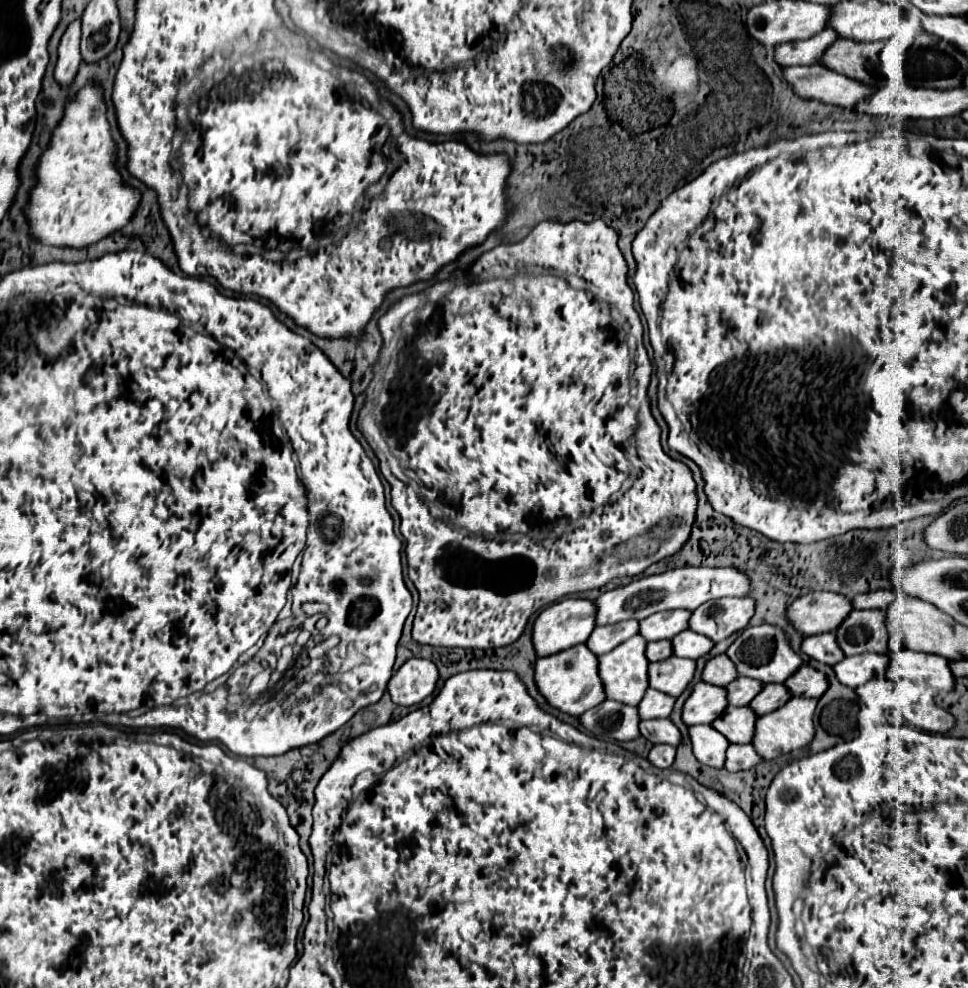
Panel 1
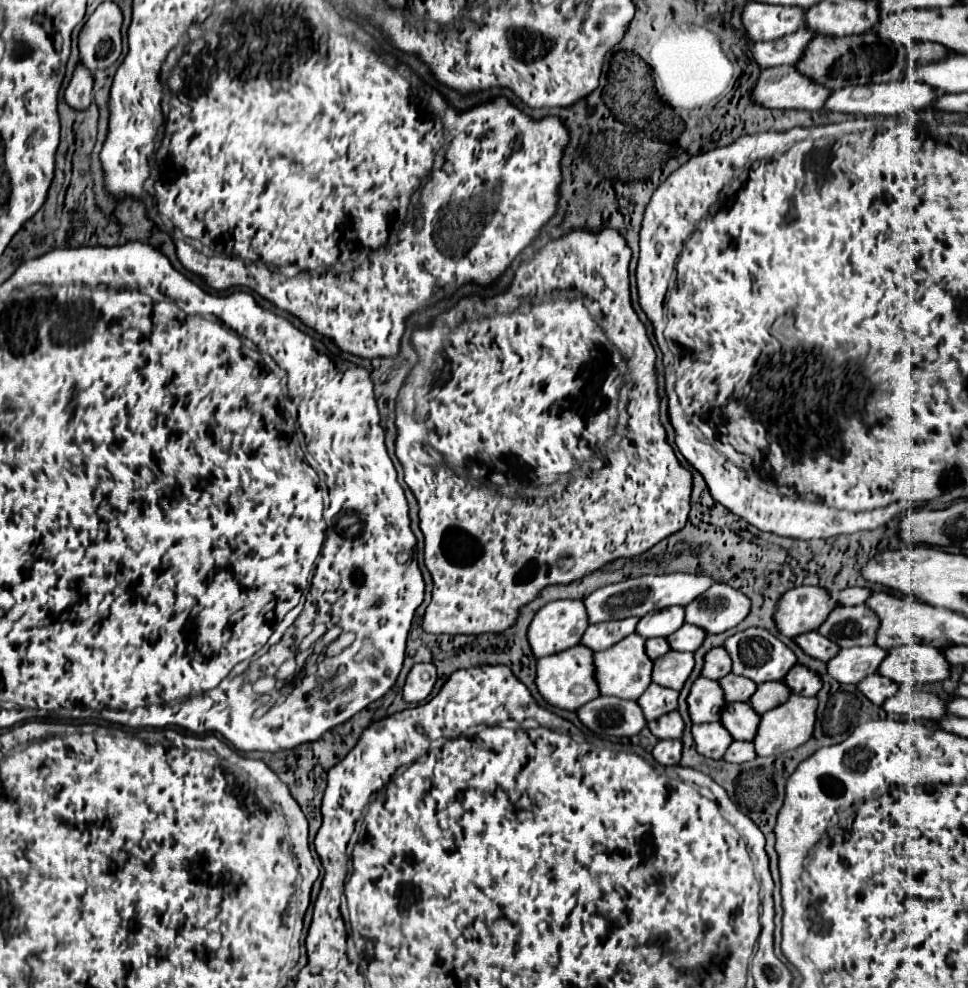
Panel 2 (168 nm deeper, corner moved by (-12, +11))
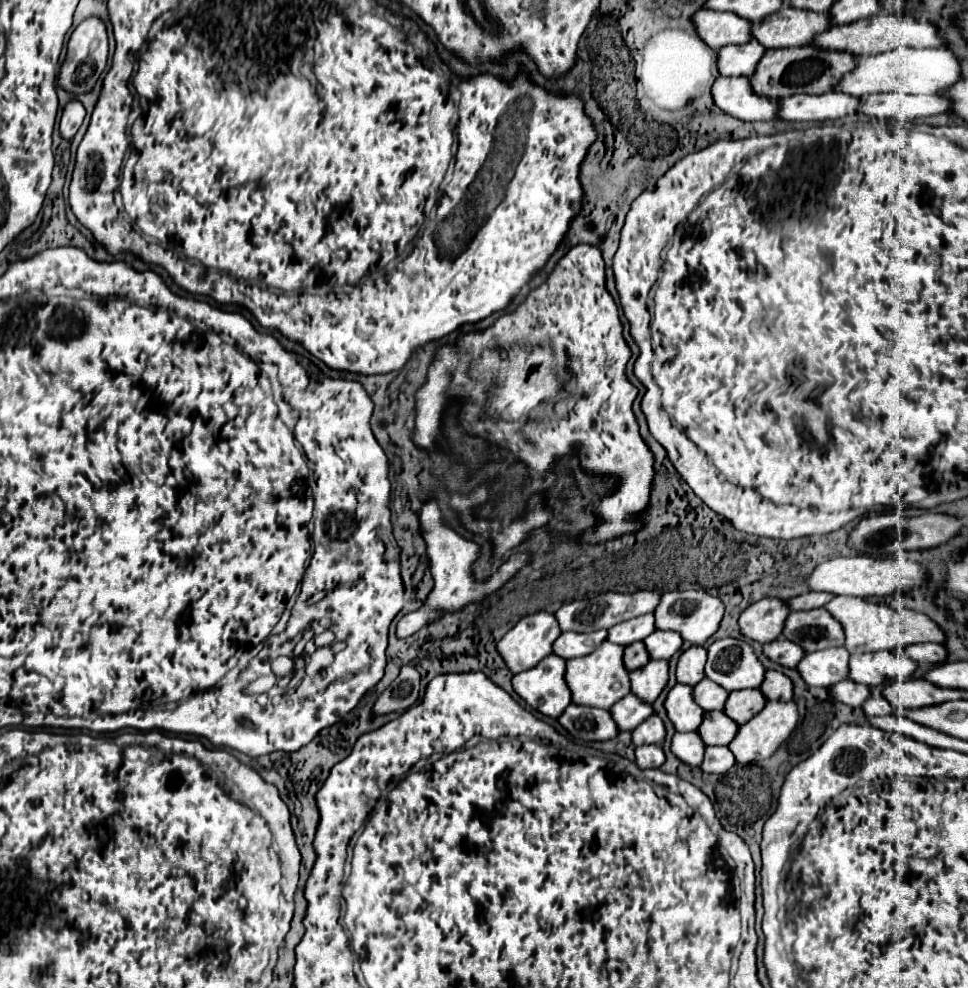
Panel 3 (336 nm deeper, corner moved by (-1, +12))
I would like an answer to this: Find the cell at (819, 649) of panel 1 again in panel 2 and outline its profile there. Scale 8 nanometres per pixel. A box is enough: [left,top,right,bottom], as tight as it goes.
[793,632,837,662]

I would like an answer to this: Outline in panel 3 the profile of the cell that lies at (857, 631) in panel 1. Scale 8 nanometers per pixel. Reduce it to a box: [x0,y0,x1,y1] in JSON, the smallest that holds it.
[782,609,846,653]

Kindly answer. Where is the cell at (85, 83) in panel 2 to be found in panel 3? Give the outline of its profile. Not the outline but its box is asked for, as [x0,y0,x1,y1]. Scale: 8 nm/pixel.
[60,99,84,139]

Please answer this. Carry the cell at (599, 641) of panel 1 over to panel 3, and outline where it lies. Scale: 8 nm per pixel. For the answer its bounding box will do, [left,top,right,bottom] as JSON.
[554,629,606,659]

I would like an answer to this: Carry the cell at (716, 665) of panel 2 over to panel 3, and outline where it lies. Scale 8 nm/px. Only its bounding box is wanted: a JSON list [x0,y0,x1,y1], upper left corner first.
[676,647,706,685]

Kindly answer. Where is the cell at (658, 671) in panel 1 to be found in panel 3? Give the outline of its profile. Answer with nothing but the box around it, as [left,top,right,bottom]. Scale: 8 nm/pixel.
[630,661,668,703]

